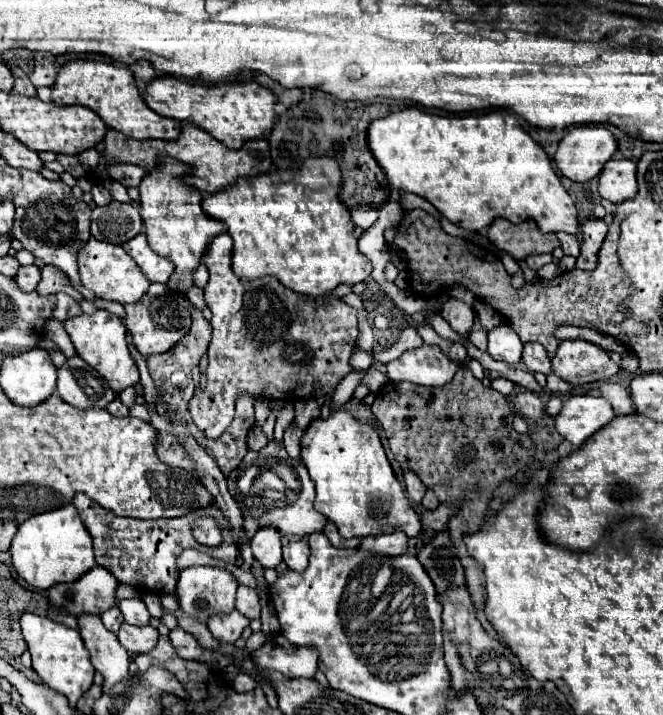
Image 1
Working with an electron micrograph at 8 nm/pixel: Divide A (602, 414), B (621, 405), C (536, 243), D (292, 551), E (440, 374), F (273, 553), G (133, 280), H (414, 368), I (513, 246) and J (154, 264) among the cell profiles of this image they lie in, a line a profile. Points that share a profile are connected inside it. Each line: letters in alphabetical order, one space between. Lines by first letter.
A
B
C I
D
E H
F
G
J

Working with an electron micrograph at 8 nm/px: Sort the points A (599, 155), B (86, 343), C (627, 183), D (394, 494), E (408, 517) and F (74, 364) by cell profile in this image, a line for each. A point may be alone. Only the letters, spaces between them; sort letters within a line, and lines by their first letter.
A
B
C
D E
F

